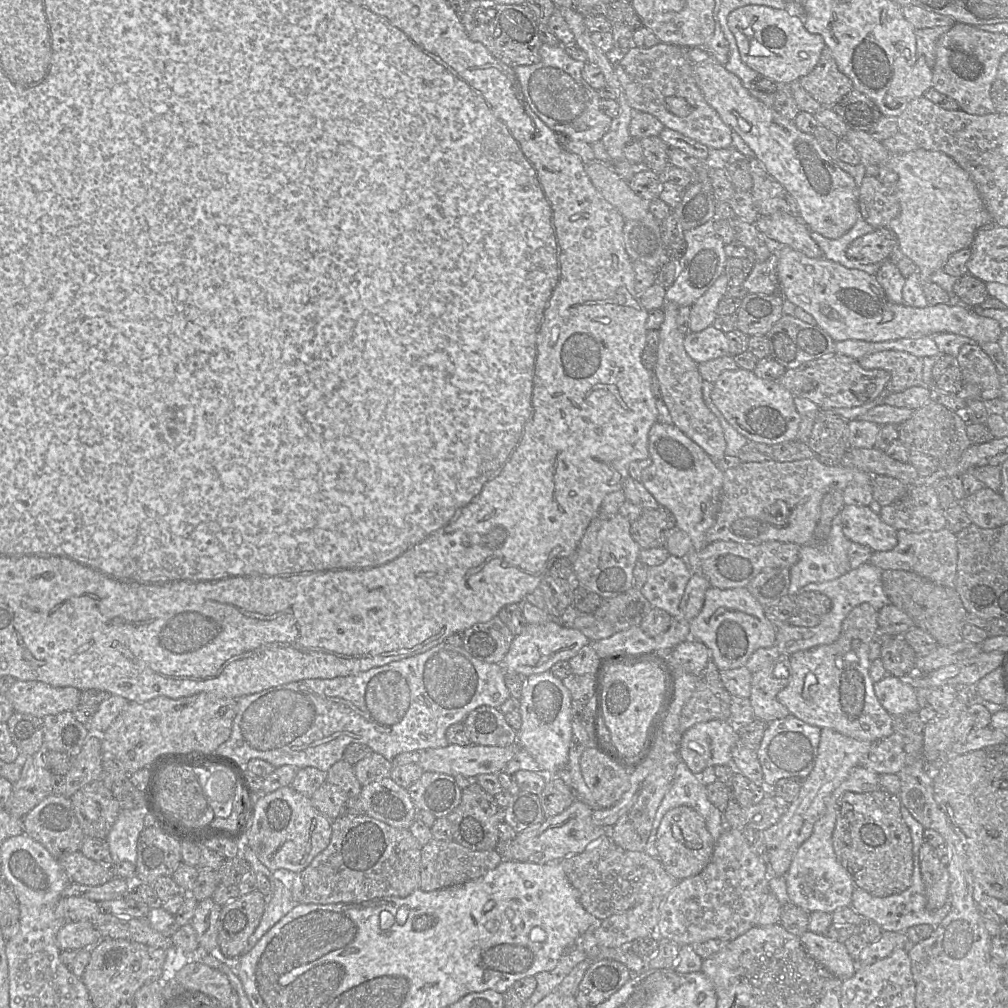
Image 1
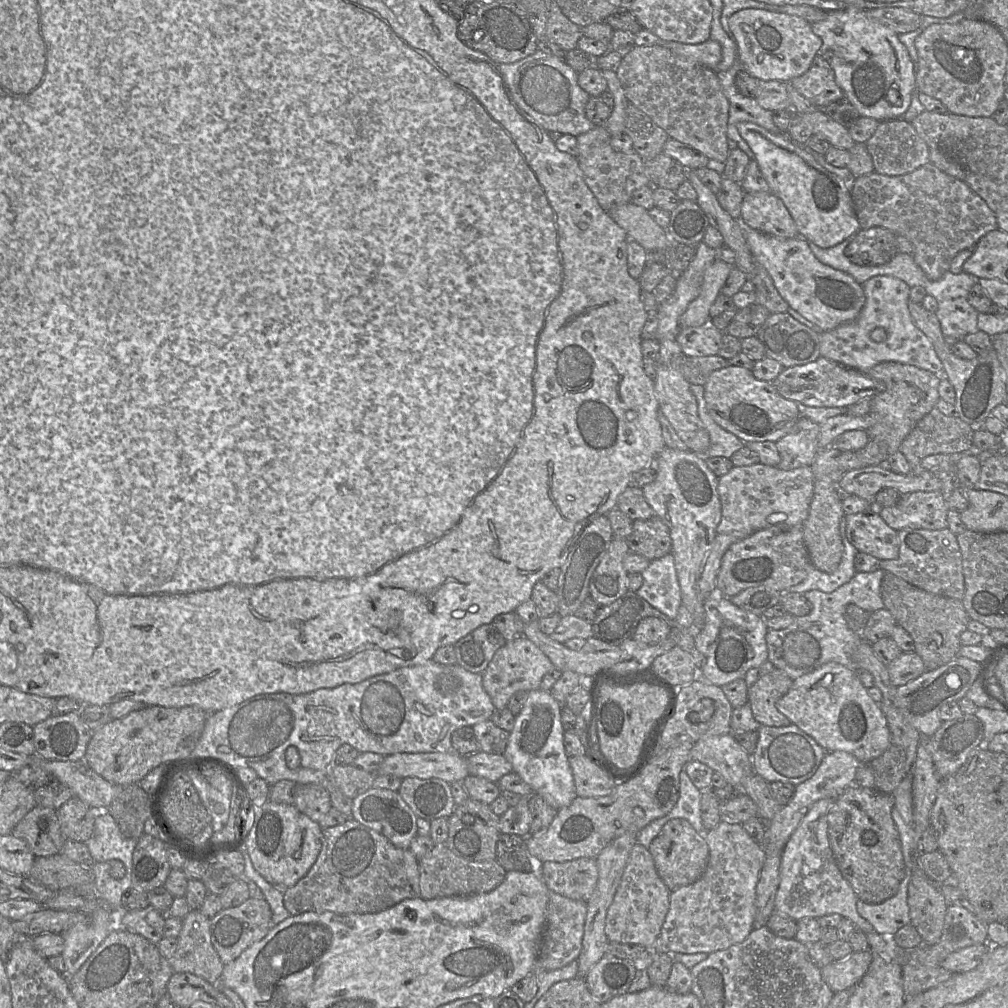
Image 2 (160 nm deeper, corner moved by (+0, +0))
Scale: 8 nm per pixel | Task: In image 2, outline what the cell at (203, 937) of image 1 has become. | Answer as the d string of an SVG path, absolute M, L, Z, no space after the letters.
M190 910L182 919L182 928L177 937L178 946L174 956L169 961L174 973L190 973L214 983L222 974L224 964L220 960L210 937L210 918L200 910Z

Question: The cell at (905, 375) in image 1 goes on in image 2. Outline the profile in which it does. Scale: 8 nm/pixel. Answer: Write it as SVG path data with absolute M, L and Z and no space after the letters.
M894 361L880 362L866 370L865 374L885 383L885 390L872 396L870 400L870 412L875 415L875 424L867 432L870 439L883 441L886 444L887 454L891 455L899 450L901 442L915 424L935 406L939 398L940 375Z

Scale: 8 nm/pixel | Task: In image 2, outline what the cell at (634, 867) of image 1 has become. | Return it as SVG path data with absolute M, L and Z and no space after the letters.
M595 858L567 862L544 862L537 872L550 892L587 903L598 881Z

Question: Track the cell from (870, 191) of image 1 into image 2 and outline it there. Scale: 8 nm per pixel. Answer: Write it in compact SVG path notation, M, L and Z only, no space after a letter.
M930 162L904 175L888 176L873 171L857 177L852 181L851 199L860 228L882 227L905 237L912 244L914 261L932 281L940 279L950 269L952 260L960 251L975 247L980 238L998 229L995 212L968 184Z

